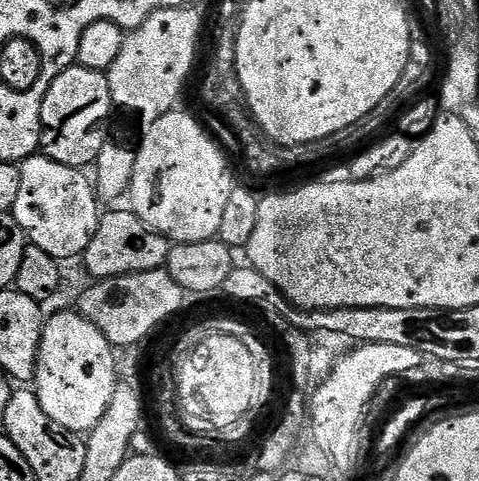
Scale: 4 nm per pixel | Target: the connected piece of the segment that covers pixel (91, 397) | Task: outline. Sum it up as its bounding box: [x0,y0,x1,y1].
[36,309,120,433]

